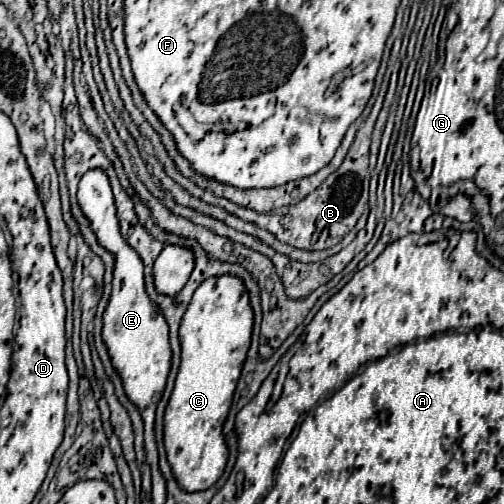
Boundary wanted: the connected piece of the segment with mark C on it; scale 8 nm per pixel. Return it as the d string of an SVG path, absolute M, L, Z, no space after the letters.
M230 275L206 279L196 289L182 317L182 323L180 323L182 363L180 363L174 391L170 395L166 415L164 415L164 445L166 445L166 457L172 467L172 473L180 483L180 487L186 489L186 493L208 489L224 473L228 449L222 437L222 425L232 403L232 393L236 389L236 381L240 377L240 371L246 359L246 351L250 347L252 321L254 321L254 315L252 315L248 291L244 289L244 283L238 277L230 277Z

